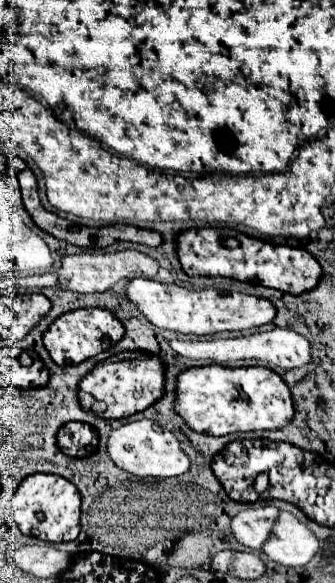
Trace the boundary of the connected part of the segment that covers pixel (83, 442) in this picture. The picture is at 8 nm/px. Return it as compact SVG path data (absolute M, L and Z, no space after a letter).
M71 421L59 429L57 447L69 457L89 457L97 449L97 433L91 425Z

